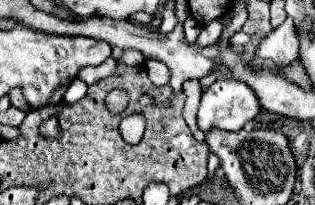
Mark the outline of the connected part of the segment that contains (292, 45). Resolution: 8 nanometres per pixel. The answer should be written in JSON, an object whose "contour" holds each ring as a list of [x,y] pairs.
{"contour":[[[287,18],[279,28],[275,28],[269,36],[261,38],[259,44],[255,46],[257,58],[273,60],[279,68],[285,68],[291,62],[295,62],[297,52],[299,52],[299,40],[295,34],[293,18]]]}

